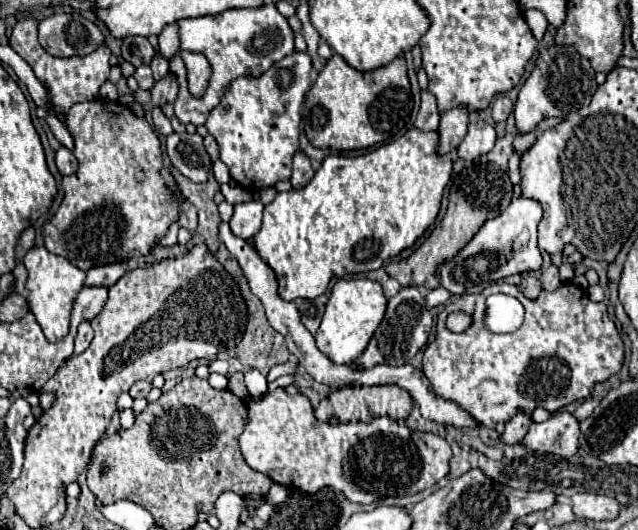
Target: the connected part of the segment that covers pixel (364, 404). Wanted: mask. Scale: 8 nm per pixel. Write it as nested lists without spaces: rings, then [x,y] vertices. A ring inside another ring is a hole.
[[[379,385],[379,387],[342,387],[329,394],[329,401],[333,405],[333,411],[327,407],[327,403],[321,403],[317,407],[317,417],[327,421],[333,415],[339,422],[348,423],[353,421],[369,422],[371,417],[387,415],[395,421],[405,419],[411,413],[413,399],[407,391],[403,391],[397,385]]]

